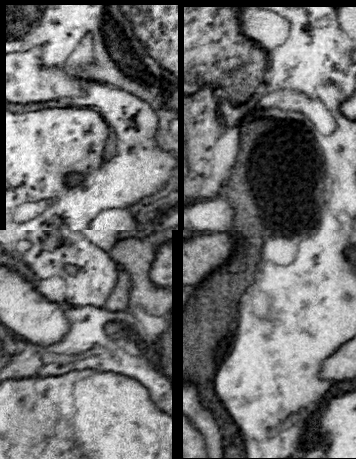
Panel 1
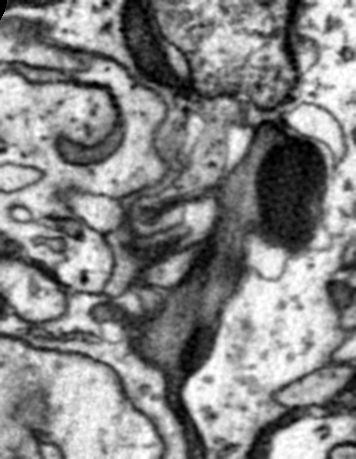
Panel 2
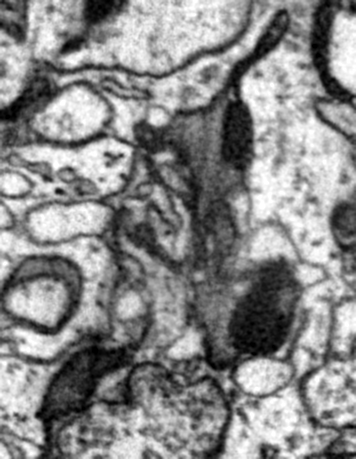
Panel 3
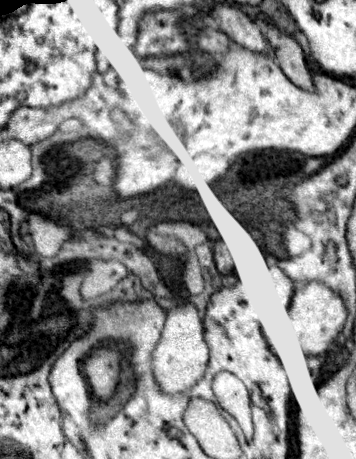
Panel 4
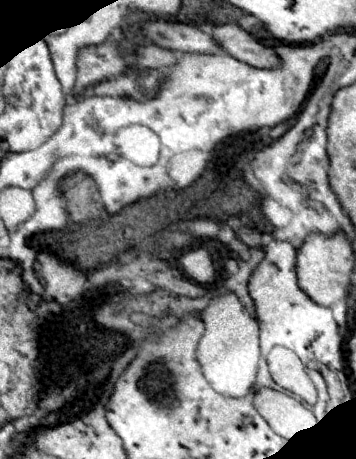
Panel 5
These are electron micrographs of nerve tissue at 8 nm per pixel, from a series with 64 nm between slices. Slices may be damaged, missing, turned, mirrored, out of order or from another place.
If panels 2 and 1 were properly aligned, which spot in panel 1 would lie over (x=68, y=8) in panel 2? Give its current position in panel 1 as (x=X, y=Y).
(x=40, y=37)

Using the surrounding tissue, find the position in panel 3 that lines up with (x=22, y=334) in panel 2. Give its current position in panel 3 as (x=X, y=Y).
(x=74, y=73)

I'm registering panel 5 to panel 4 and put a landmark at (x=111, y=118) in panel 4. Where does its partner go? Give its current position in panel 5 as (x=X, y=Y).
(x=84, y=136)

